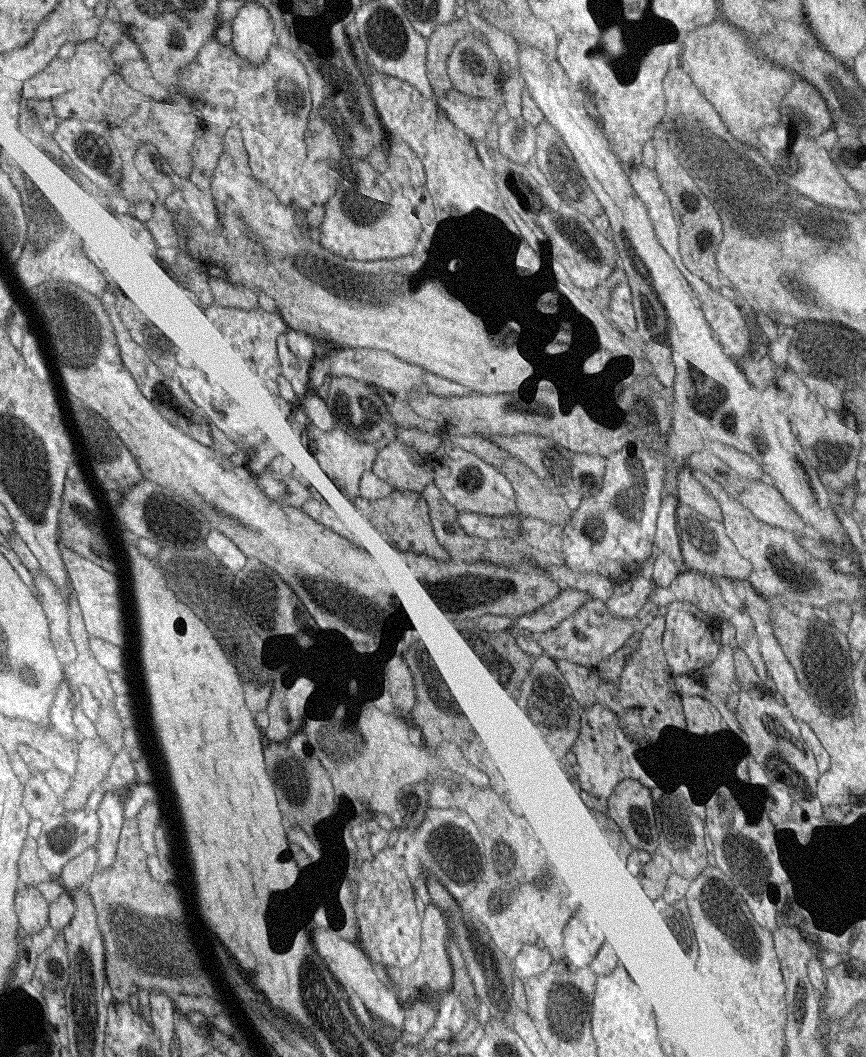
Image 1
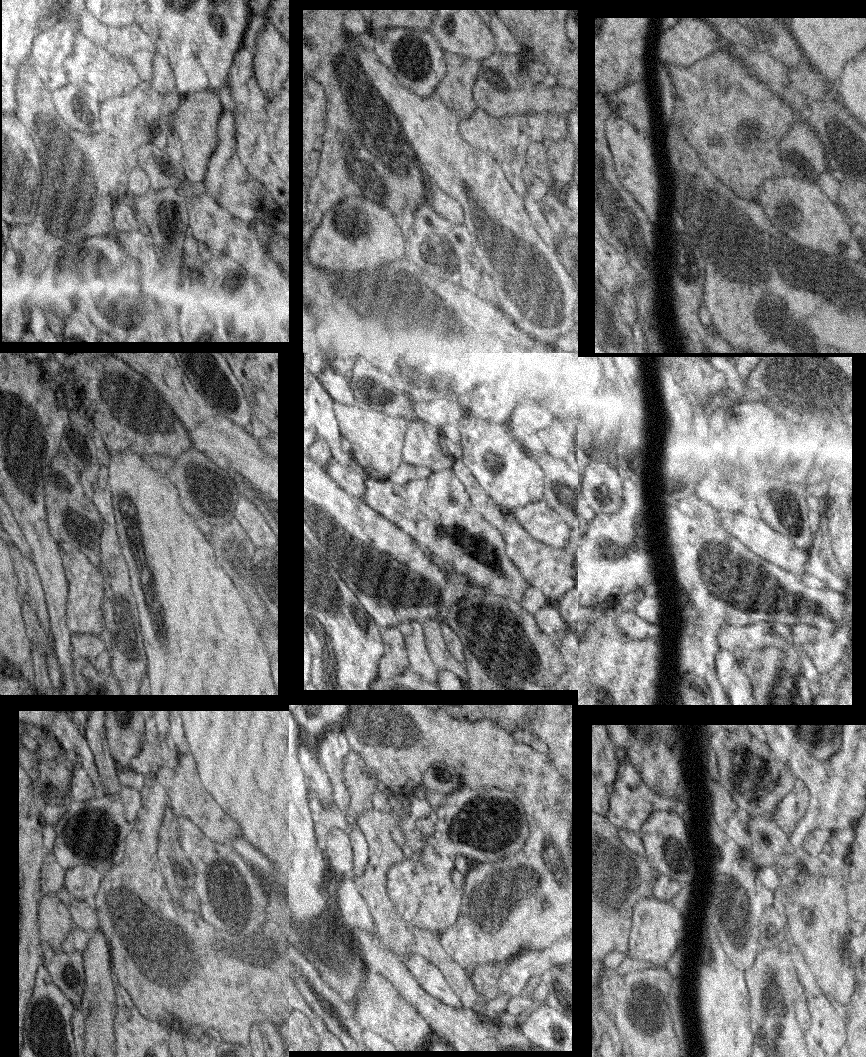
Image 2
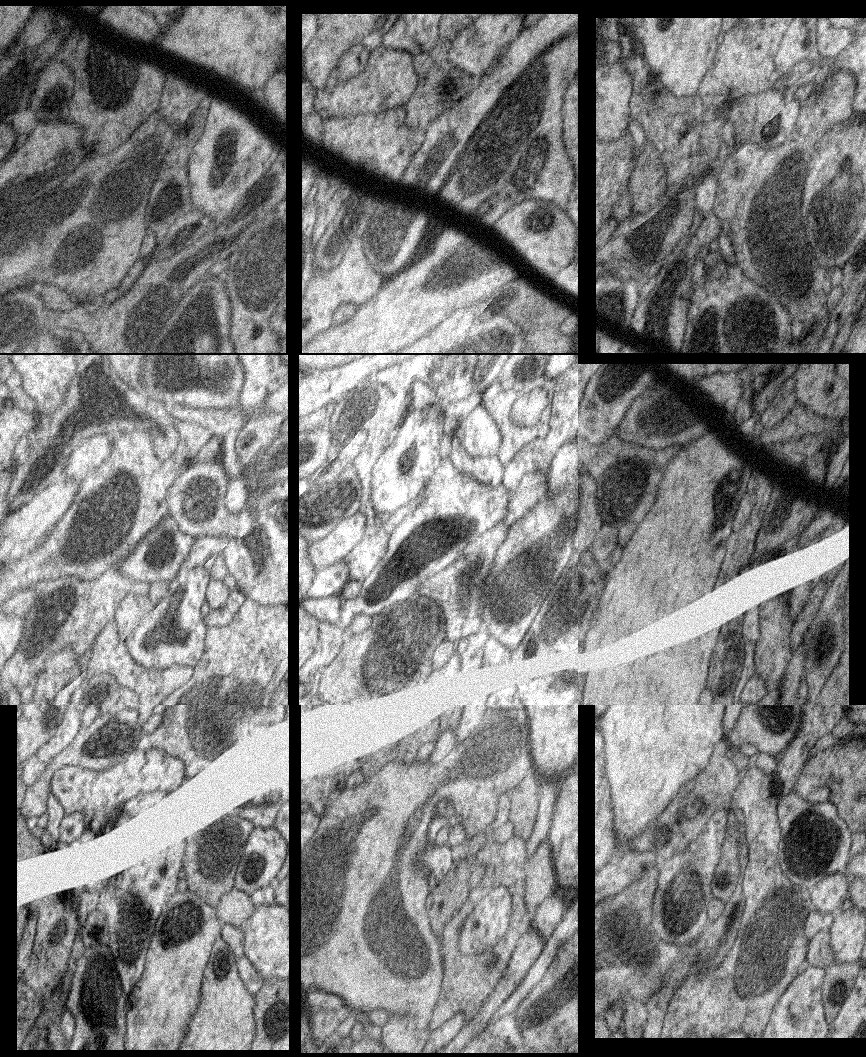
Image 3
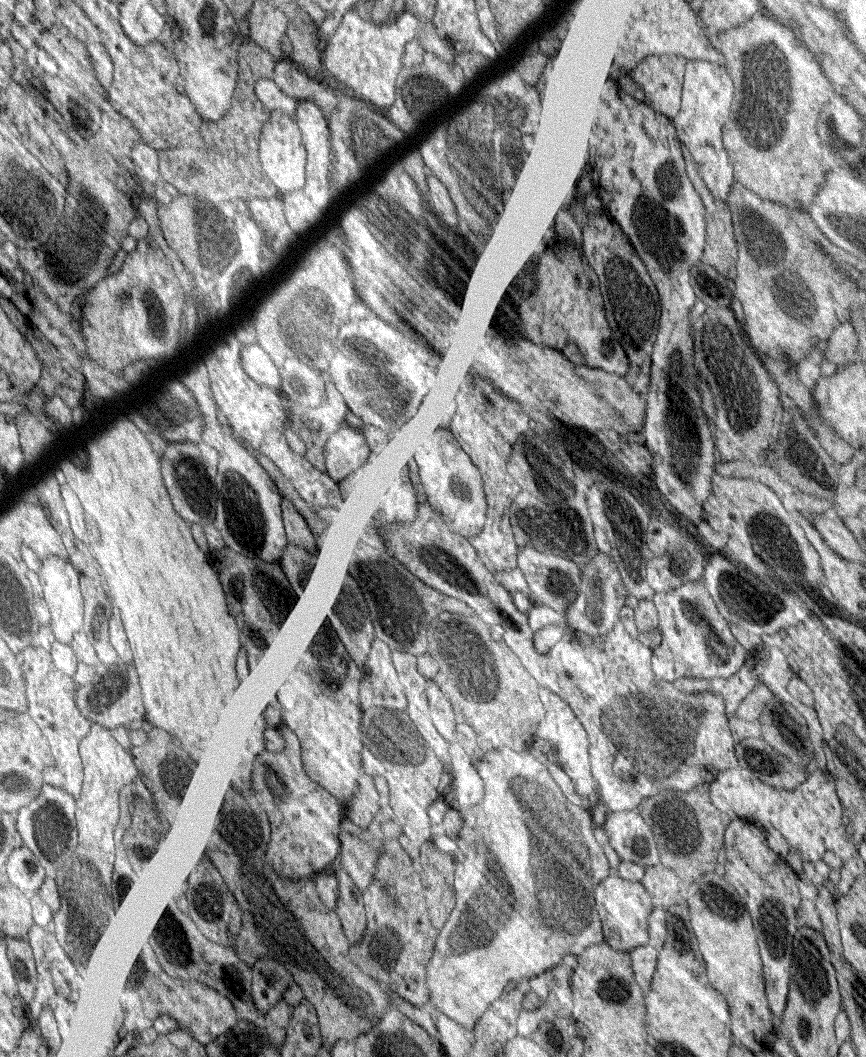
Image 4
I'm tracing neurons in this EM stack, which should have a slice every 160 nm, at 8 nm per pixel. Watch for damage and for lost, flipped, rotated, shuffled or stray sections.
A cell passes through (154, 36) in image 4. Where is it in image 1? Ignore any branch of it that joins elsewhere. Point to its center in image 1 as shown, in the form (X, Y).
(72, 23)

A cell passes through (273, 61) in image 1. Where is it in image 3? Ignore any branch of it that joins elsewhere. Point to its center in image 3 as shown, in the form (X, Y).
(604, 167)

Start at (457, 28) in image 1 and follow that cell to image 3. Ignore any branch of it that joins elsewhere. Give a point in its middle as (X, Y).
(439, 87)

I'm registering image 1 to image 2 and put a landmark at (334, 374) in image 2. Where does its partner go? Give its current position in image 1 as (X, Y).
(309, 394)

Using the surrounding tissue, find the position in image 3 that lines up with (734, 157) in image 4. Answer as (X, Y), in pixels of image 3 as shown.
(140, 120)

